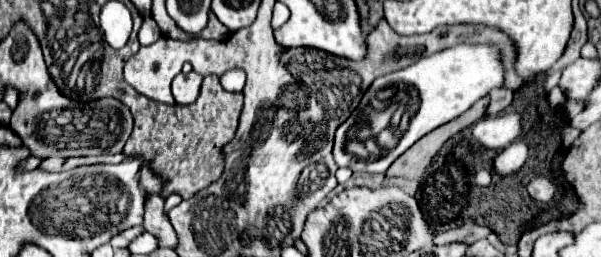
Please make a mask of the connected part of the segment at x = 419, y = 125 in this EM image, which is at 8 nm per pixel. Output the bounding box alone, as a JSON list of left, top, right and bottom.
[333,45,502,173]

